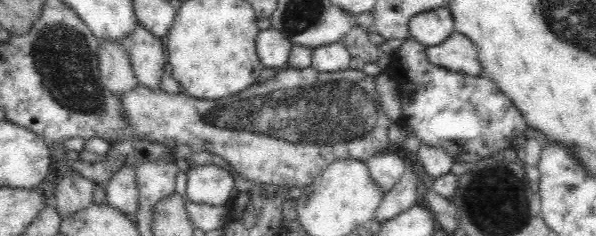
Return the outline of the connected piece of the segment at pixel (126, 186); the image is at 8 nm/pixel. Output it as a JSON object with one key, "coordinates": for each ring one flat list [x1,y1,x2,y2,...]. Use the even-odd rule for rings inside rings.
{"coordinates":[[130,166,117,170,113,179,105,185,105,189,107,191,105,204,127,216,136,213,139,206,136,171]]}

